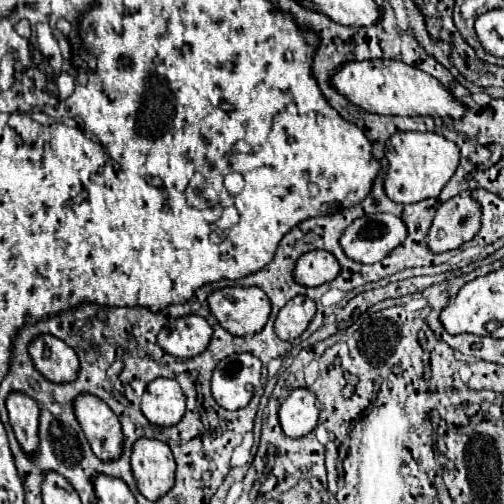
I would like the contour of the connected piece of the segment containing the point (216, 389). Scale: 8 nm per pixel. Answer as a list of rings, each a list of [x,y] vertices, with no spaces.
[[[232,354],[220,360],[212,376],[212,396],[226,410],[248,406],[260,384],[262,364],[252,354]]]

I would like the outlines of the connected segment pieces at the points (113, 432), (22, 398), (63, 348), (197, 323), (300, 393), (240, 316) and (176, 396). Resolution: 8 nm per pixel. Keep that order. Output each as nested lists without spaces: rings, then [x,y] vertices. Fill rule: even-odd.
[[[80,394],[74,400],[74,414],[98,458],[114,460],[120,456],[122,428],[116,414],[104,400],[92,394]]]
[[[12,392],[6,398],[6,408],[8,408],[8,418],[12,424],[12,430],[20,442],[20,446],[24,448],[24,452],[28,452],[28,454],[36,452],[38,416],[40,416],[38,404],[22,392]]]
[[[52,334],[32,338],[28,344],[28,354],[38,372],[52,382],[60,384],[64,380],[72,380],[72,376],[78,372],[76,352]]]
[[[196,314],[170,320],[156,336],[162,350],[184,360],[202,354],[208,348],[210,338],[212,338],[210,324]]]
[[[296,388],[280,406],[280,424],[286,436],[300,438],[310,434],[318,424],[316,396],[308,388]]]
[[[256,286],[220,288],[212,292],[206,302],[218,324],[234,336],[260,332],[270,316],[268,296]]]
[[[156,378],[142,396],[142,414],[156,426],[178,424],[186,410],[186,398],[180,384],[172,378]]]

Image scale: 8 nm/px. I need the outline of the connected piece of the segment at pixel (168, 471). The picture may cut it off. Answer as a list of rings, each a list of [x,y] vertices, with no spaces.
[[[138,438],[132,446],[130,466],[138,490],[148,500],[158,500],[172,488],[176,462],[166,442],[156,438]]]

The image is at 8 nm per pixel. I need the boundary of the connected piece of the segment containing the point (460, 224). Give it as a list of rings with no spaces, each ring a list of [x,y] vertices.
[[[454,196],[436,210],[426,244],[434,254],[460,248],[480,230],[480,206],[470,196]]]

